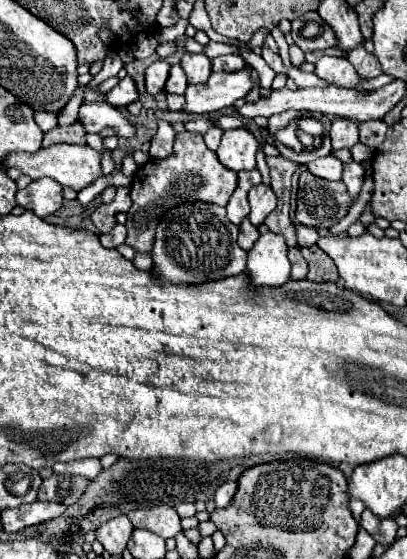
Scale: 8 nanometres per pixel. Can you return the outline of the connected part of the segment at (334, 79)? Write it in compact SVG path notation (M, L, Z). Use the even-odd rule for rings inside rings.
M323 55L315 63L315 75L337 87L347 87L347 89L355 89L355 85L361 81L359 73L351 67L351 63L345 57Z

